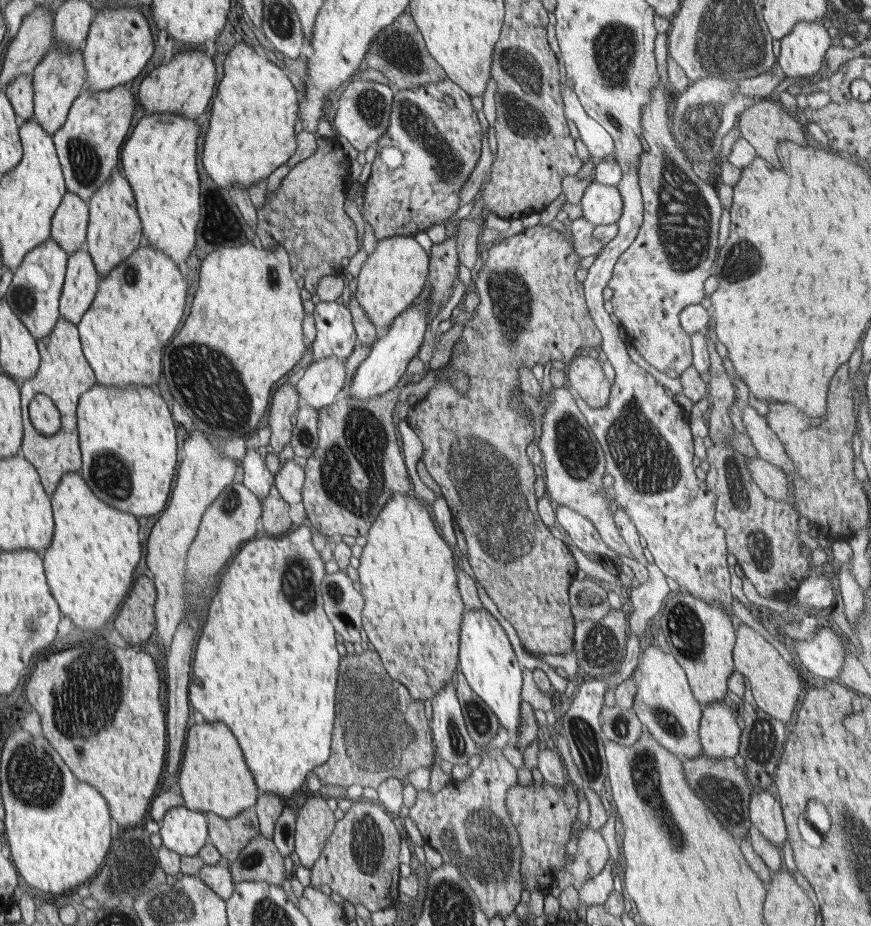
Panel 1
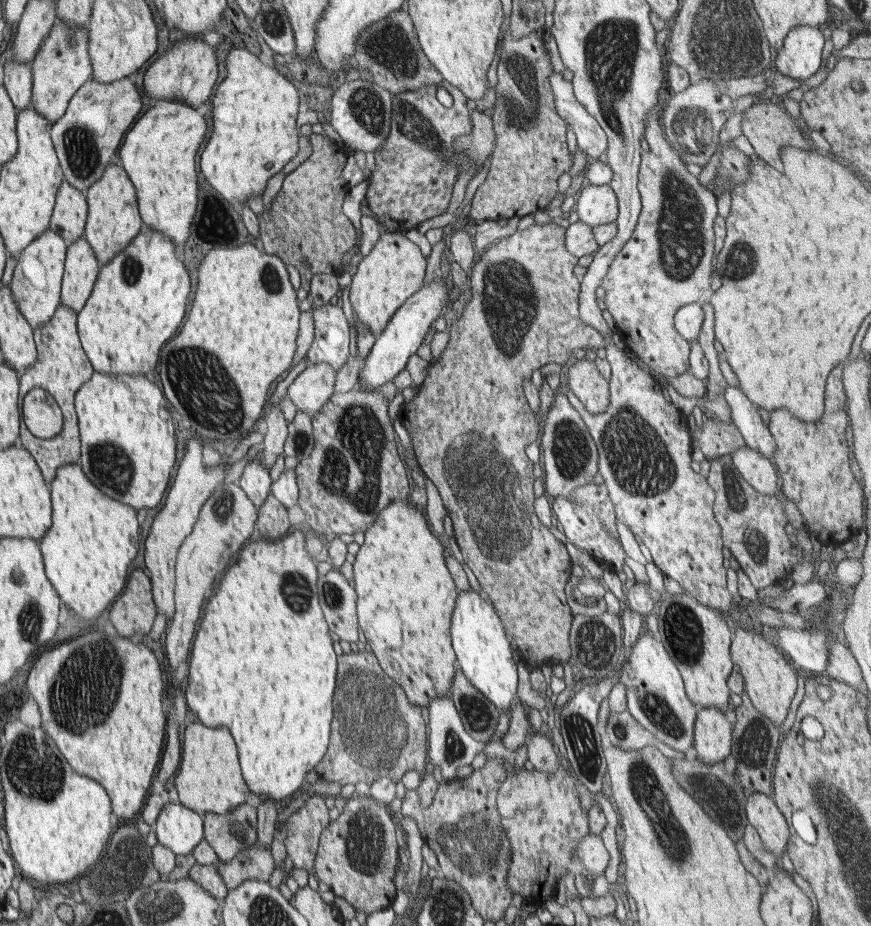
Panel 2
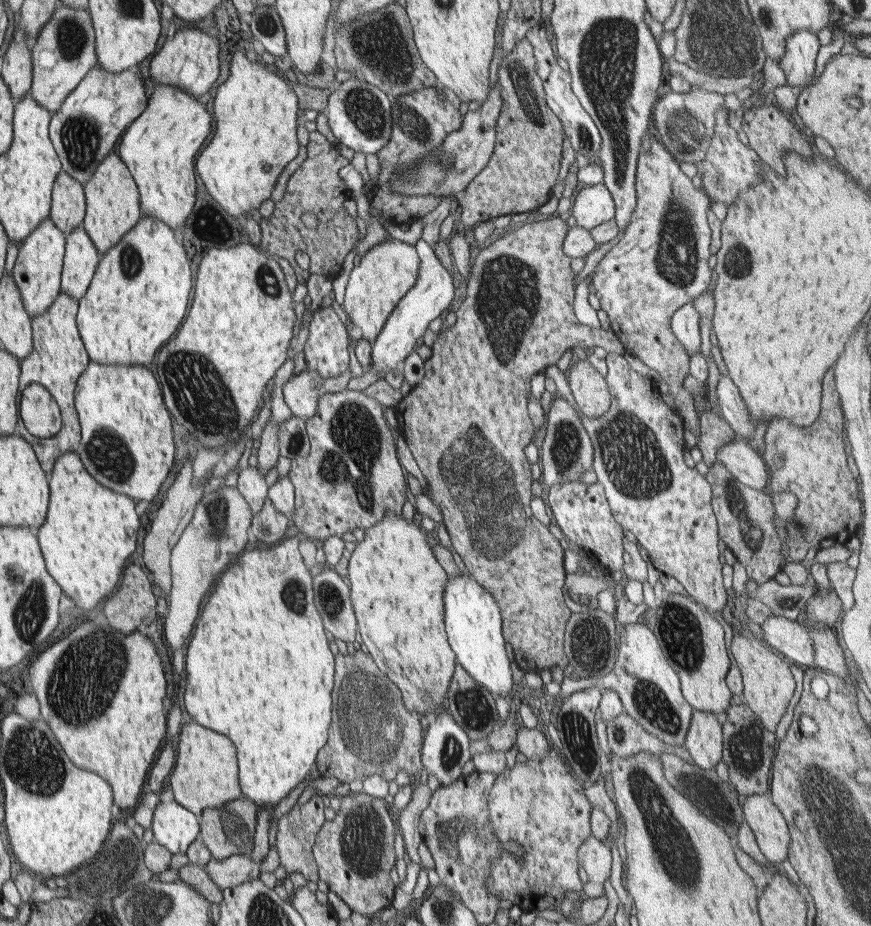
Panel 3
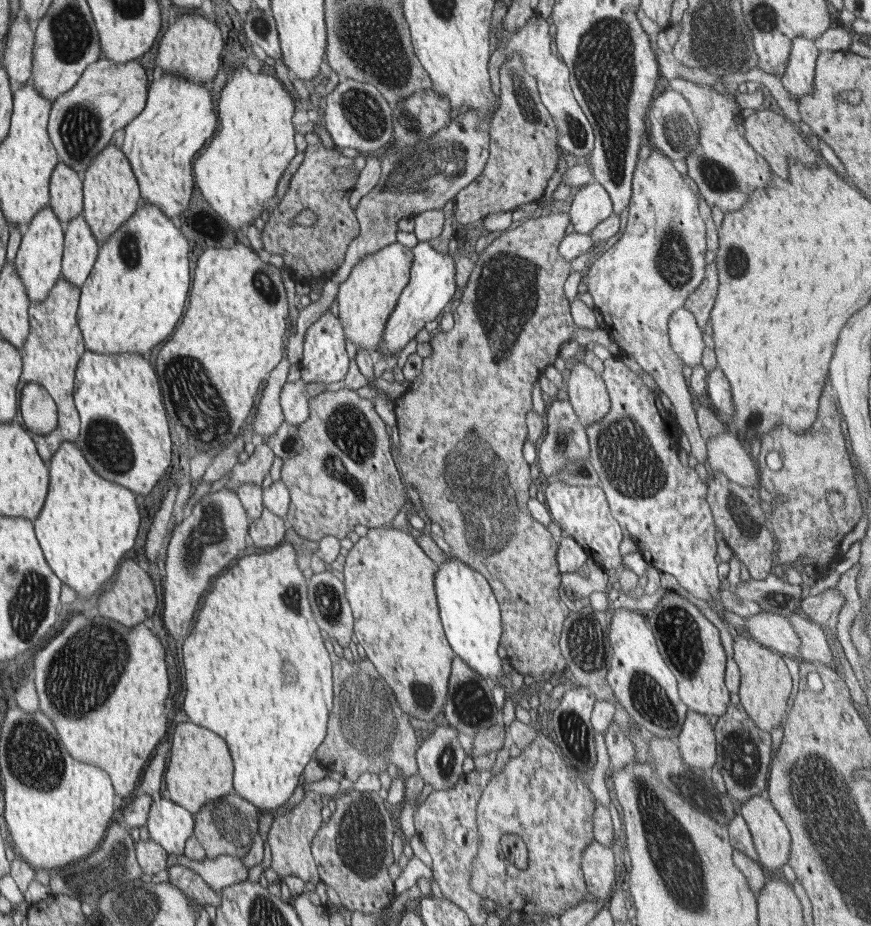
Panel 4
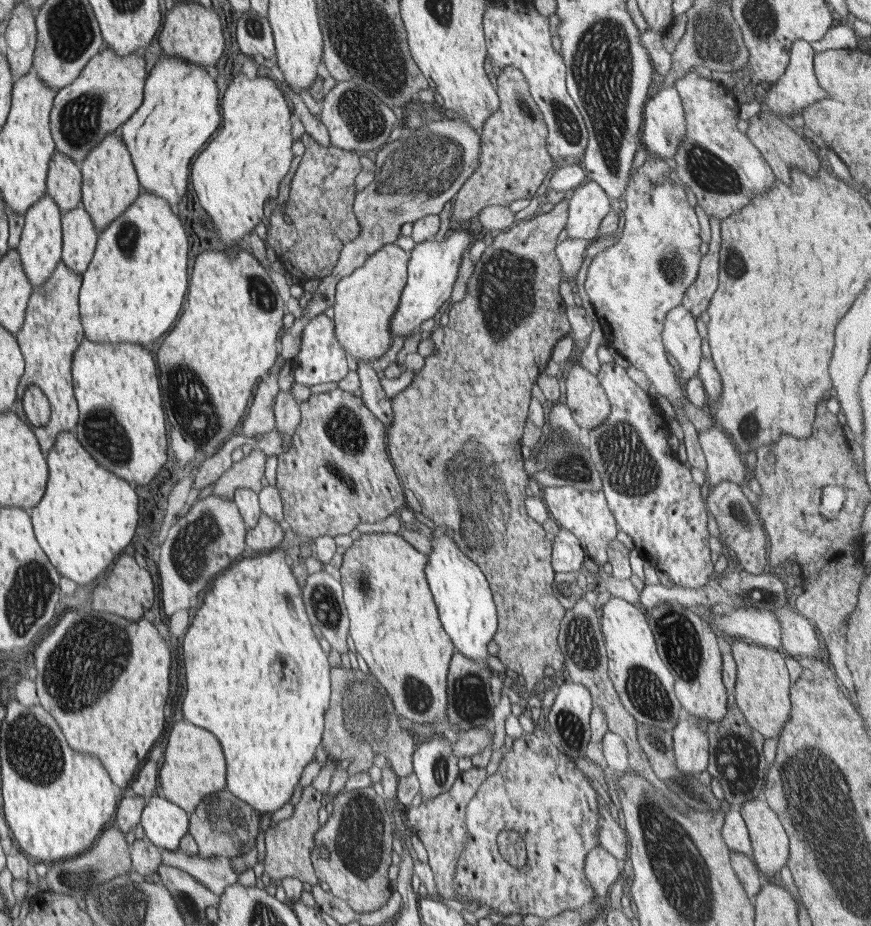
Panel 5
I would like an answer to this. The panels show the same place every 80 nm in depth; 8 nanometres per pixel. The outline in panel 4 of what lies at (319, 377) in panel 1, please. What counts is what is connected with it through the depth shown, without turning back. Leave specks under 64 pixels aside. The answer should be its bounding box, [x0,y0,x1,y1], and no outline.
[280,379,310,426]

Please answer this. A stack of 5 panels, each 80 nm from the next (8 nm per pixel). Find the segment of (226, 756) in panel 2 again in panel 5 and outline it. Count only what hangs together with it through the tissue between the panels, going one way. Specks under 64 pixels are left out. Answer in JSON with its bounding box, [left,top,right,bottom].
[158,721,227,814]

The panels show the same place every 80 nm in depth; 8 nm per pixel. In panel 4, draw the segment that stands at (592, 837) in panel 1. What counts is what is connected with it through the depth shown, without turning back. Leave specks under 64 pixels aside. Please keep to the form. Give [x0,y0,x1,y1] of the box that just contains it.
[581,839,617,898]

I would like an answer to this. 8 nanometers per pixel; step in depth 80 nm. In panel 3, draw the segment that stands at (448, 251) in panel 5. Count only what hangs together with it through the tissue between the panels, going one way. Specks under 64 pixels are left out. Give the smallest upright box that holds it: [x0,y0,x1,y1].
[370,238,455,375]

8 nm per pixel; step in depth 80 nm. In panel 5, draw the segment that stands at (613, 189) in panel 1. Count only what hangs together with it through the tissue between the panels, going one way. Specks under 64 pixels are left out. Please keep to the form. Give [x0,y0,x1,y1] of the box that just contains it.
[568,181,612,241]

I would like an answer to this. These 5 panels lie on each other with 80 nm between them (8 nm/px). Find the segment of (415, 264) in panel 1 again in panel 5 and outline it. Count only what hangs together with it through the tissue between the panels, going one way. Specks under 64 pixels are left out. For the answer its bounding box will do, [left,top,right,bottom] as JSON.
[332,243,411,363]

